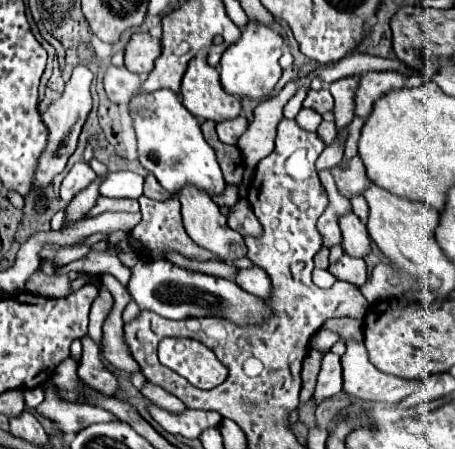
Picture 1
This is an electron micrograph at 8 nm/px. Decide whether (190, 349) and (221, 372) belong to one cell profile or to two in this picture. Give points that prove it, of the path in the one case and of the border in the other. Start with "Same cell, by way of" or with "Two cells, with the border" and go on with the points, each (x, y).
Same cell, by way of (197, 372)

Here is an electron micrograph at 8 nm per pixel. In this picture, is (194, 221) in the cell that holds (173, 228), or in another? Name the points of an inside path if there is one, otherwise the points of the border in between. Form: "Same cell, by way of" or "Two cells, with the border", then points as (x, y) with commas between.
Two cells, with the border (177, 196), (181, 202), (182, 222), (187, 235), (191, 237), (194, 244), (206, 249), (206, 252), (213, 253), (215, 259)

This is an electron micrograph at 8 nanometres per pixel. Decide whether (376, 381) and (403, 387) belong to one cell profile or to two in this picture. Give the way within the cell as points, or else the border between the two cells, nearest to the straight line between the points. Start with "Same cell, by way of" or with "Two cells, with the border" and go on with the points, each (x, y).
Same cell, by way of (394, 393)

